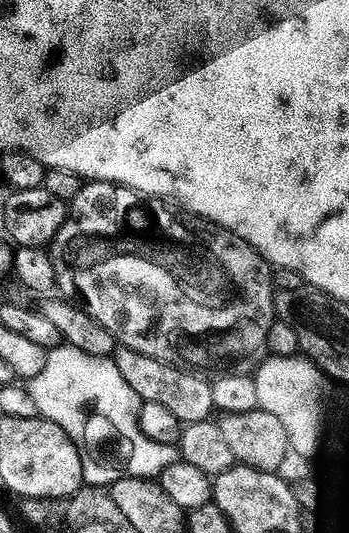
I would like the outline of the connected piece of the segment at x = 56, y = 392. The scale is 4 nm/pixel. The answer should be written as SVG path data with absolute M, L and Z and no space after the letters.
M54 345L48 348L43 370L35 373L35 377L28 380L27 386L37 406L38 415L43 419L55 421L55 425L59 425L63 433L67 433L67 417L71 415L73 433L69 431L67 437L71 437L72 442L77 439L75 433L79 433L79 427L75 427L79 419L75 419L73 413L81 411L81 403L111 401L109 393L121 393L119 401L139 401L135 391L127 385L127 381L123 381L123 373L119 373L112 358L87 355L68 345Z

